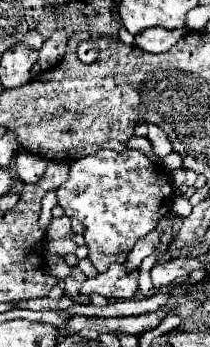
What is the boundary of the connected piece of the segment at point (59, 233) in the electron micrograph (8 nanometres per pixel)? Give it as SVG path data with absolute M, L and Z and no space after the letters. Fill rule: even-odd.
M57 217L57 219L51 219L49 229L47 229L47 237L49 237L49 239L65 239L65 237L73 237L75 241L79 241L79 245L83 245L81 239L79 239L81 235L73 235L69 217Z

